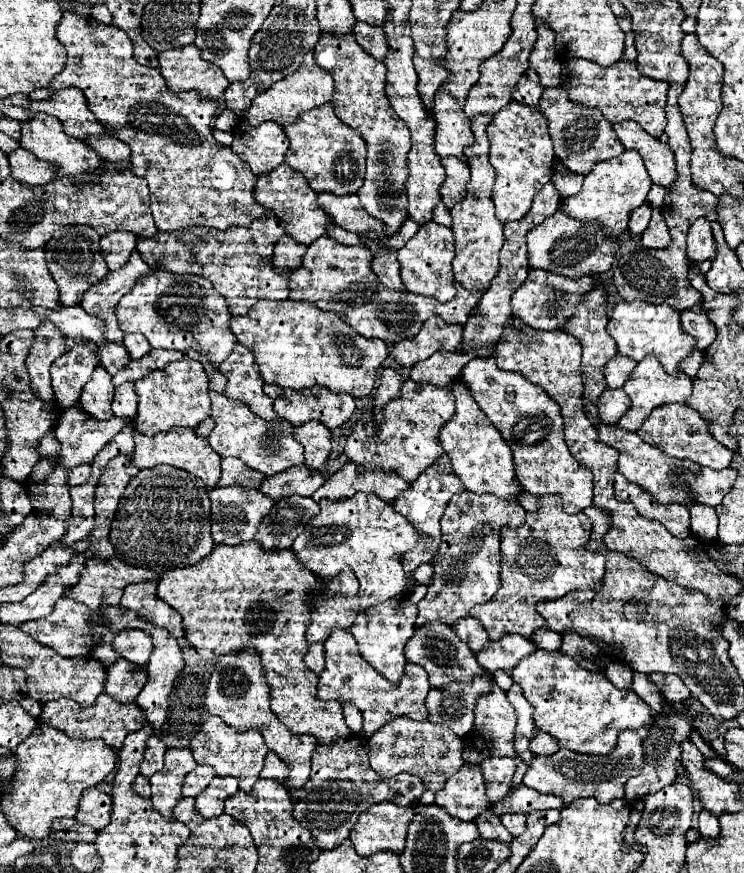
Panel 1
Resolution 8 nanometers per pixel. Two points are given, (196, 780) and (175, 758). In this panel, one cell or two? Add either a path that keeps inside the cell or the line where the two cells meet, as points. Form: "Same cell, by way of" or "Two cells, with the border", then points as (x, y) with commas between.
Two cells, with the border (183, 798), (183, 794), (181, 793), (183, 781), (191, 771), (194, 771), (197, 768), (198, 764)

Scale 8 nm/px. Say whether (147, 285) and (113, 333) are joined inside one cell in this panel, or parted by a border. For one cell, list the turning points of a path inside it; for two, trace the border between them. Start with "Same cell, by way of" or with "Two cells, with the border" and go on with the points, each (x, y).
Two cells, with the border (126, 334), (124, 331), (121, 331), (115, 313), (116, 306), (119, 304), (121, 297), (131, 291), (137, 279), (153, 272), (155, 269)

